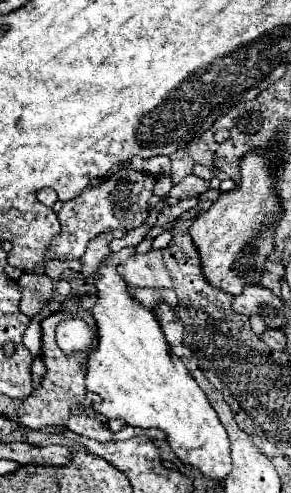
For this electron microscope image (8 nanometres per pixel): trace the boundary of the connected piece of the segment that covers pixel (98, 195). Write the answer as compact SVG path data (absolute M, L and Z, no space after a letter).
M123 165L111 175L103 177L99 185L89 185L79 197L65 201L63 209L59 211L61 235L55 239L55 245L51 245L53 259L79 259L85 253L87 243L99 233L113 229L131 231L143 227L149 219L149 201L155 197L155 181L155 175L137 171L131 165Z

